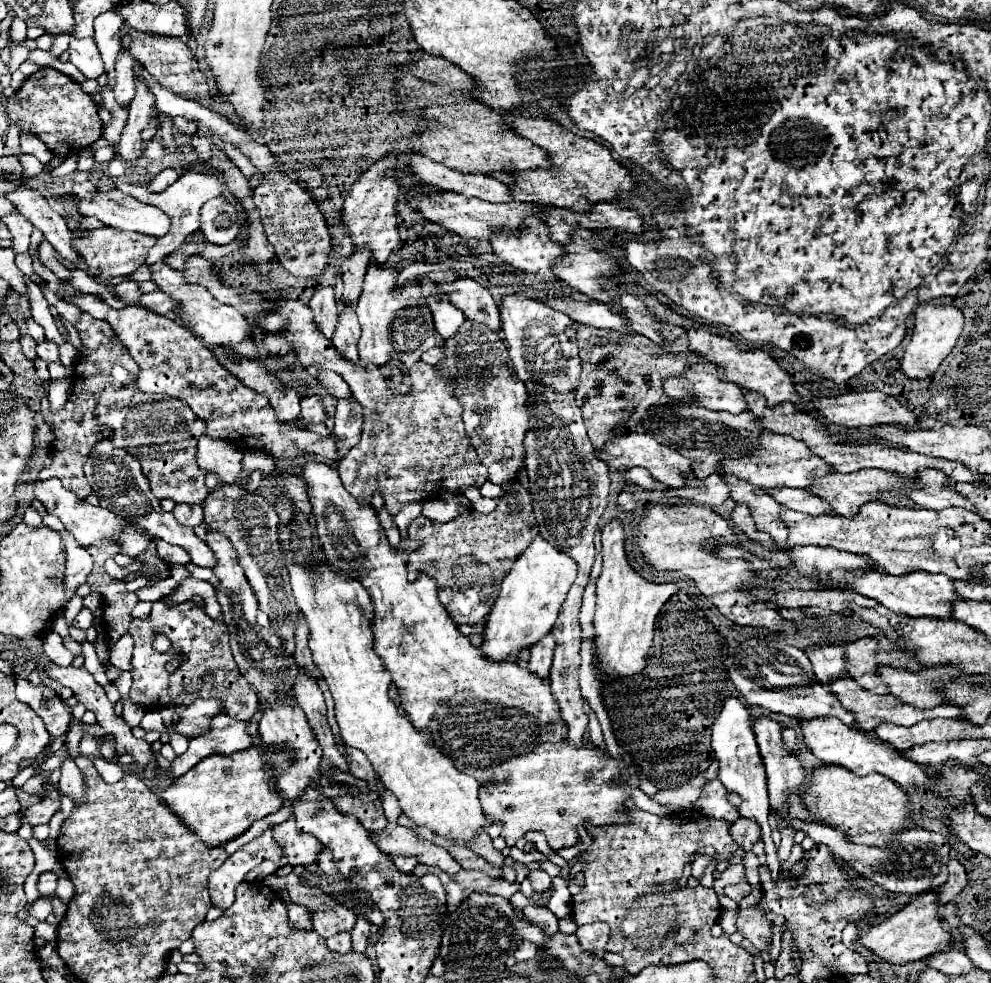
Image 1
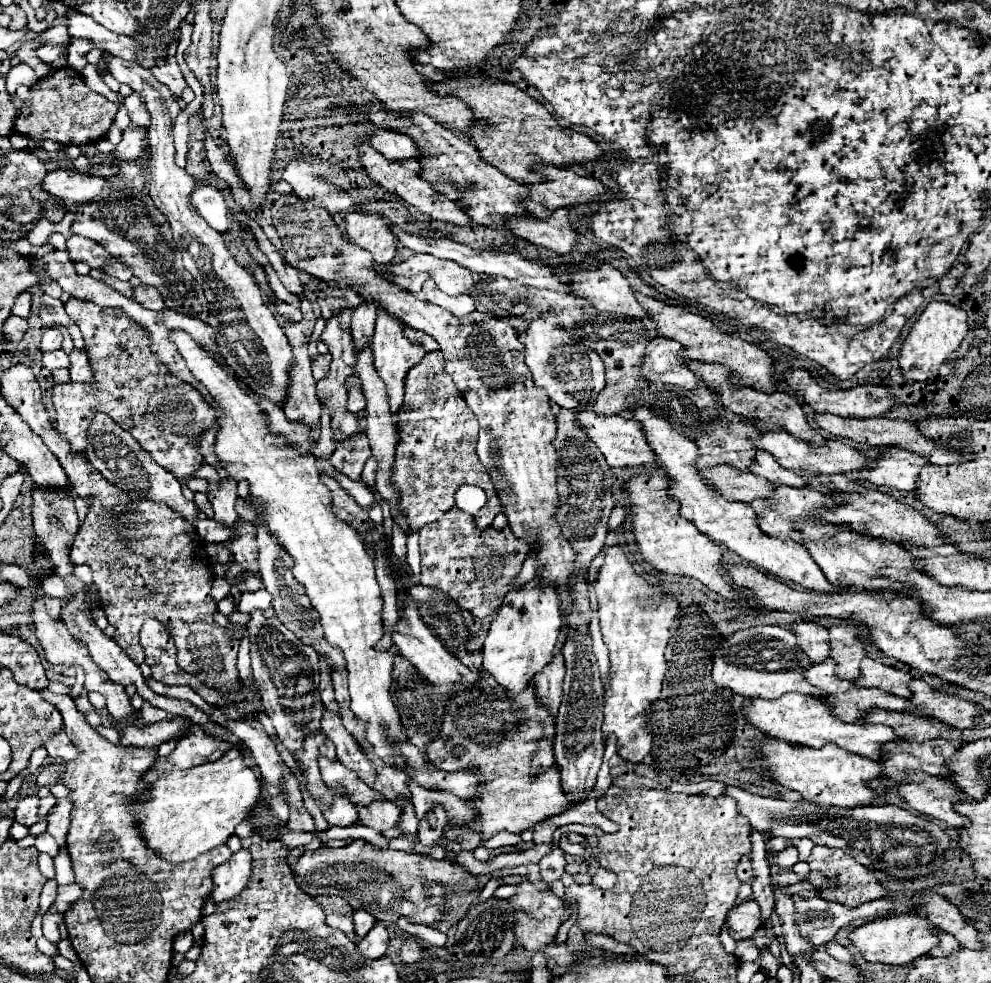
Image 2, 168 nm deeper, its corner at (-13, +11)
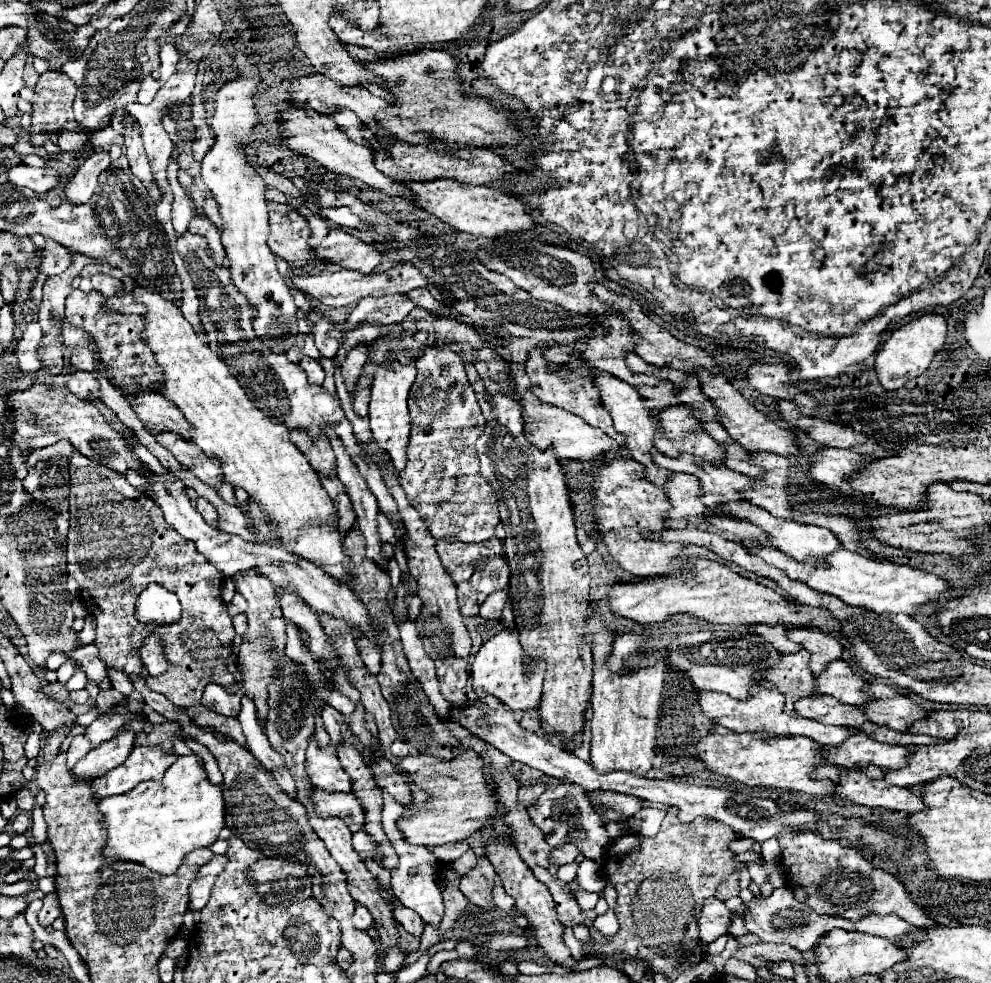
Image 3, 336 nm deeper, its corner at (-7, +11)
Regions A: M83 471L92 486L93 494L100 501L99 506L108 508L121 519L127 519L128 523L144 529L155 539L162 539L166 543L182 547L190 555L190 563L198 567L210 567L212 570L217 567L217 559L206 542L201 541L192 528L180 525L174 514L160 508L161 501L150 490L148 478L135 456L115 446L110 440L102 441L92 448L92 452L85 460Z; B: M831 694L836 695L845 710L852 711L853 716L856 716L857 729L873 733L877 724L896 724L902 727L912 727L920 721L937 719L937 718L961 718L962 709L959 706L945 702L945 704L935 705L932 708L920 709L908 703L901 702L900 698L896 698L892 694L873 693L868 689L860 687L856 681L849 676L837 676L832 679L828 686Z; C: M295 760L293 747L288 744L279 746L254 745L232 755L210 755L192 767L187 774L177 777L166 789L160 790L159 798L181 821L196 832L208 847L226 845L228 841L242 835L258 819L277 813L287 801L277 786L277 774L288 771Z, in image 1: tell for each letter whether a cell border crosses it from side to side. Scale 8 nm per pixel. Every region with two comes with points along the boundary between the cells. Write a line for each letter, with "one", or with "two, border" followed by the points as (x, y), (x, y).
A: one
B: one
C: one

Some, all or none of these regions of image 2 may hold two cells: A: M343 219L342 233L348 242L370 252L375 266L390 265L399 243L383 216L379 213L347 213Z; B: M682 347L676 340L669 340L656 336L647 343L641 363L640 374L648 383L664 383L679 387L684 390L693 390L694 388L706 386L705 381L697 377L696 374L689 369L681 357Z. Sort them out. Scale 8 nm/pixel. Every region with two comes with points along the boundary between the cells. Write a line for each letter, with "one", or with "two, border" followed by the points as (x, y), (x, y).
A: one
B: one

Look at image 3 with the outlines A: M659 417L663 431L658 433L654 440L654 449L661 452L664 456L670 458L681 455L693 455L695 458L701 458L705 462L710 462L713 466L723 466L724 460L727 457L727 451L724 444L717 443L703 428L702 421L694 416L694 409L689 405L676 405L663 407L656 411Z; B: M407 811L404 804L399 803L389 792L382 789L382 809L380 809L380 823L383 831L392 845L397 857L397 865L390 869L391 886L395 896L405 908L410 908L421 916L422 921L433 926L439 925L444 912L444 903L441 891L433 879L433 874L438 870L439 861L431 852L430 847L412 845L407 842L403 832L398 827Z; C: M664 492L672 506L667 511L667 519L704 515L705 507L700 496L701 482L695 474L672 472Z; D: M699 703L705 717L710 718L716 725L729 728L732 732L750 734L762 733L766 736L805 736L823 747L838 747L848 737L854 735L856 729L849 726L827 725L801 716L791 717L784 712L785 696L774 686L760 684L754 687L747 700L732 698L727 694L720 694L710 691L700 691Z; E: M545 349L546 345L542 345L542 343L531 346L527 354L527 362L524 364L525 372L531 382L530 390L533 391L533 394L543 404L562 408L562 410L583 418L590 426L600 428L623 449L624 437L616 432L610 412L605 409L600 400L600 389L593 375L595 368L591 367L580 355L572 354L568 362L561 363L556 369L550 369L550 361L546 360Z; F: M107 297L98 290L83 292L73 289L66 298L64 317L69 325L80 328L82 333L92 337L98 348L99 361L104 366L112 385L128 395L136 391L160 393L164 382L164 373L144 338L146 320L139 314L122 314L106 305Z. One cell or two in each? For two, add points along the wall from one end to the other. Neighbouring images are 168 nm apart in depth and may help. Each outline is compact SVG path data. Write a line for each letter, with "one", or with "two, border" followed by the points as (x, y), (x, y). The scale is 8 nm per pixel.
A: one
B: one
C: one
D: one
E: one
F: one

